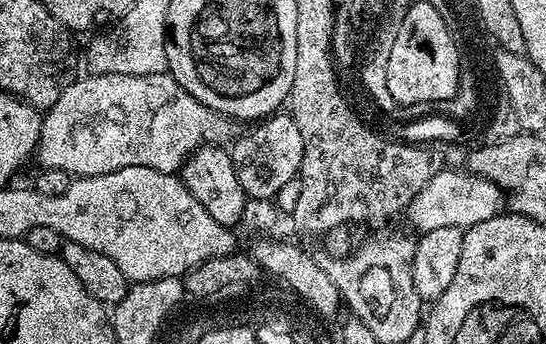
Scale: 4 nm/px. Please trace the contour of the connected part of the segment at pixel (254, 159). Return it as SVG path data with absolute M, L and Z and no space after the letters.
M274 113L250 127L253 128L246 135L236 136L231 147L235 177L239 177L239 185L243 185L248 198L276 200L279 189L283 189L287 181L298 178L301 170L303 137L299 125L295 125L293 116L288 113Z

